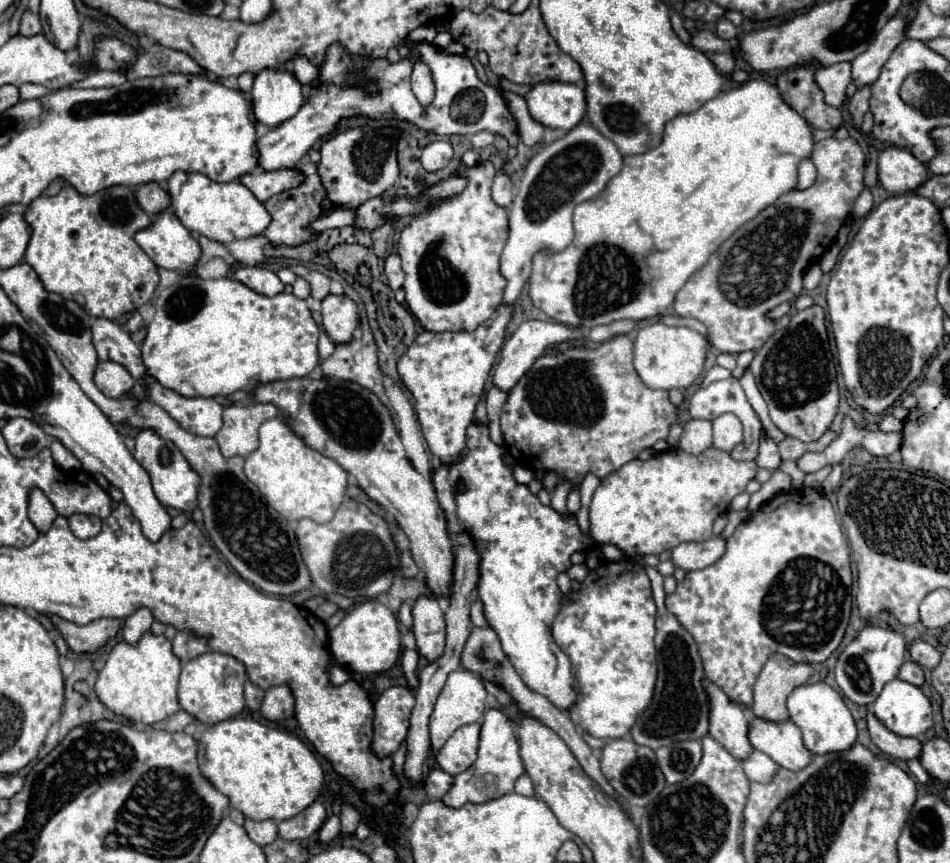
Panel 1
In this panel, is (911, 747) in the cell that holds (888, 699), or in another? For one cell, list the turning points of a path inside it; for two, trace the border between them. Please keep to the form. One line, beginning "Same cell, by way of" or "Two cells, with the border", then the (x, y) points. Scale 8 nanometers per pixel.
Two cells, with the border (869, 710), (873, 711), (873, 714), (891, 732), (895, 732), (899, 736), (920, 738)

